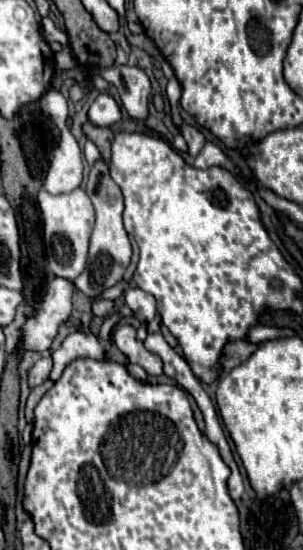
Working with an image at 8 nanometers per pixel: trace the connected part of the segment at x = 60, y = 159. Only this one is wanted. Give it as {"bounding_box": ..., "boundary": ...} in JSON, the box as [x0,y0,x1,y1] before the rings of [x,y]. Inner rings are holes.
{"bounding_box":[44,124,82,194],"boundary":[[[64,124],[62,128],[62,142],[54,150],[50,160],[48,174],[44,178],[44,188],[50,194],[66,194],[80,186],[82,182],[82,154],[76,138]]]}

